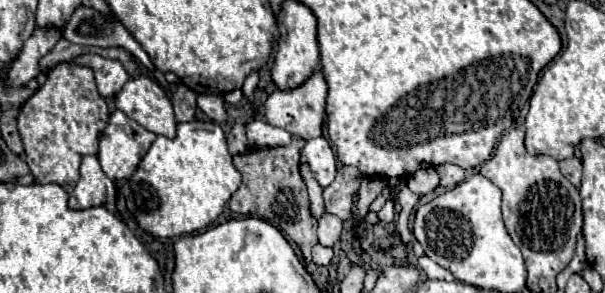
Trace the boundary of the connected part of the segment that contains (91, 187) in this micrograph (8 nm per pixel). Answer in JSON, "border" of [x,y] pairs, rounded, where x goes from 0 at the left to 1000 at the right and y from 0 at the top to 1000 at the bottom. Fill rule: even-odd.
{"border":[[[140,532],[134,546],[134,608],[114,669],[114,710],[137,717],[170,703],[192,727],[192,672],[192,638],[167,580],[160,532]]]}

